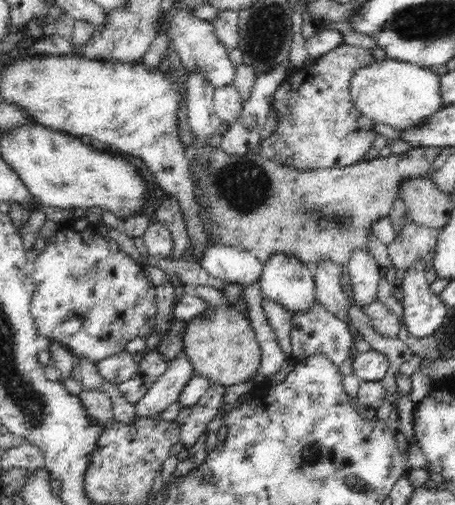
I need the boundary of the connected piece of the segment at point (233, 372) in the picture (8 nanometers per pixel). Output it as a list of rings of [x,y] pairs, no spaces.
[[[210,306],[199,317],[187,321],[182,341],[195,374],[211,383],[228,387],[253,379],[258,374],[262,356],[260,343],[251,322],[234,306]]]

